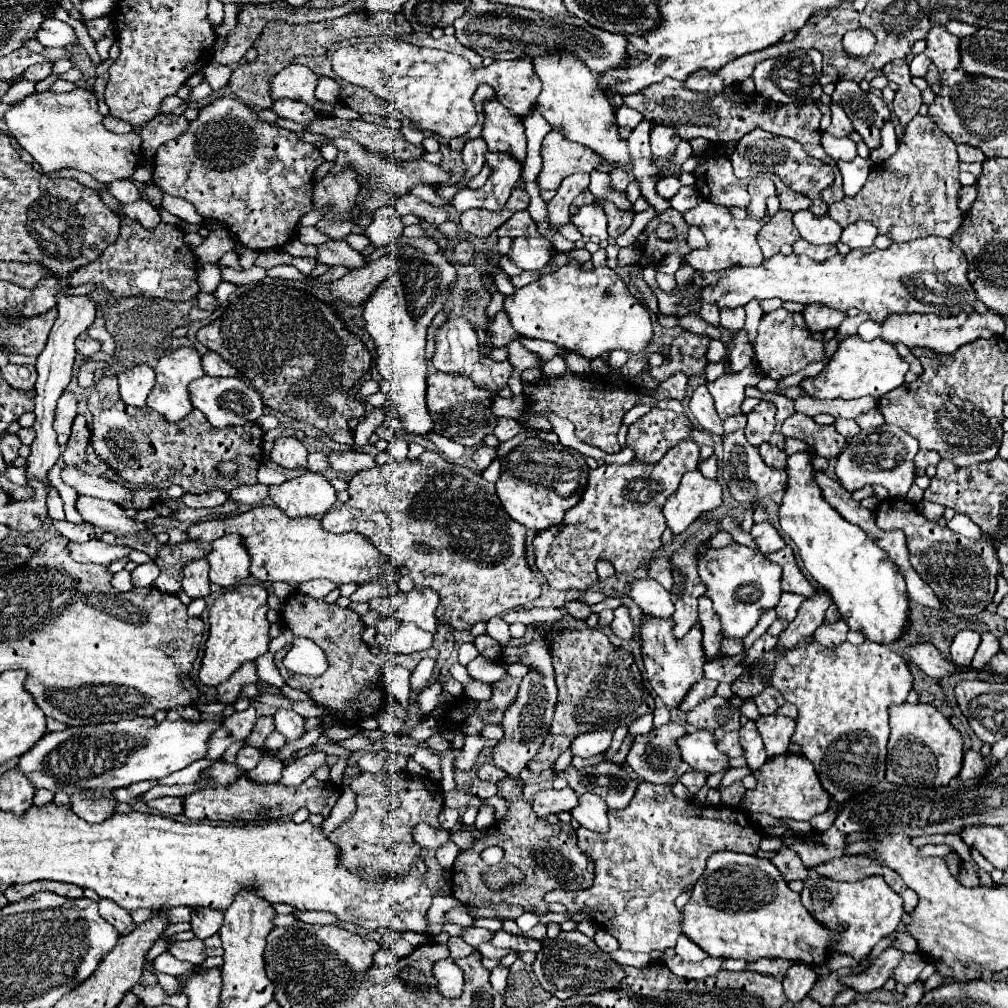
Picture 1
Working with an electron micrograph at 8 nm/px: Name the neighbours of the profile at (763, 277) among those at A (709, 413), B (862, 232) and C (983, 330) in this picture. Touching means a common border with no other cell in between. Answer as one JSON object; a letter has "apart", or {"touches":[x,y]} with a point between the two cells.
{"A":"apart","B":{"touches":[862,248]},"C":{"touches":[926,313]}}

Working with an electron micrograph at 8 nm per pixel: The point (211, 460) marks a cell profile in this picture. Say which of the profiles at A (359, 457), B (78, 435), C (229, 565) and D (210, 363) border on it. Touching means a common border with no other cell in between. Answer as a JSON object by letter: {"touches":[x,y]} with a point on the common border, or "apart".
{"A":"apart","B":{"touches":[90,434]},"C":"apart","D":"apart"}

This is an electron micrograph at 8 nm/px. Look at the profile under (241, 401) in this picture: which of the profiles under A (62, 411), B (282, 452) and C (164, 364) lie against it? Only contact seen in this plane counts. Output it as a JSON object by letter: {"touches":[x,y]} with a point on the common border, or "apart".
{"A":"apart","B":"apart","C":{"touches":[189,390]}}

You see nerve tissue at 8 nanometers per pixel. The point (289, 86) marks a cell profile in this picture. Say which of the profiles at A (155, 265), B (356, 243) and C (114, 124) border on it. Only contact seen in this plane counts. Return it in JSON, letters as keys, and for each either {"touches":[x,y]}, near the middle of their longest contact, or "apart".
{"A":"apart","B":"apart","C":"apart"}

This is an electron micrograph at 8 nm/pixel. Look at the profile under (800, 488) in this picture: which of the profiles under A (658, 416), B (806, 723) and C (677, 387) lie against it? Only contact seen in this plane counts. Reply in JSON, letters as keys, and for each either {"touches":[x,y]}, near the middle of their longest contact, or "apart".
{"A":"apart","B":{"touches":[876,642]},"C":"apart"}

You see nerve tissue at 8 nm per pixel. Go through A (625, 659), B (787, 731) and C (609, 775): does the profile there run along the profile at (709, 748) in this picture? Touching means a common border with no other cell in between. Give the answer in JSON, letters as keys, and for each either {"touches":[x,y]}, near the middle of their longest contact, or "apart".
{"A":"apart","B":"apart","C":"apart"}

